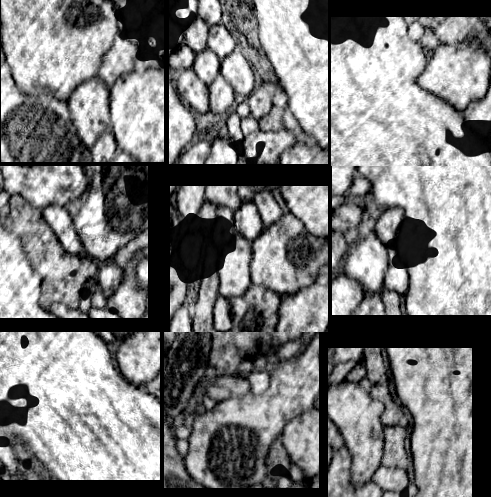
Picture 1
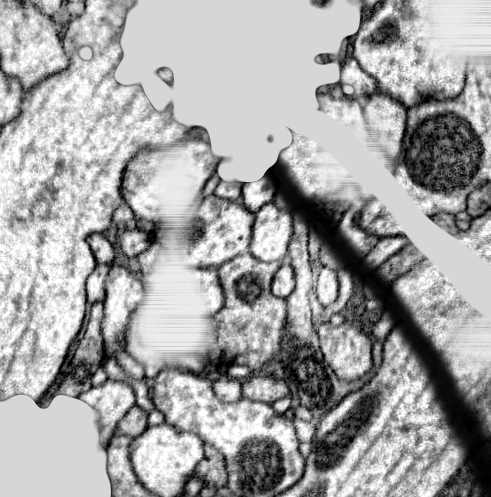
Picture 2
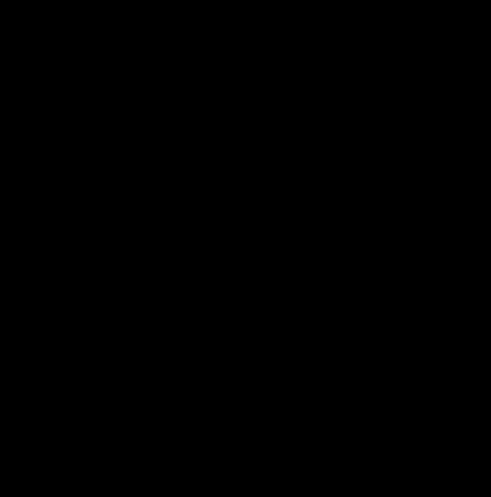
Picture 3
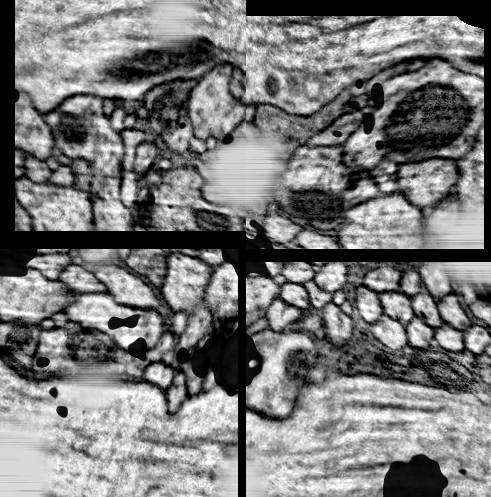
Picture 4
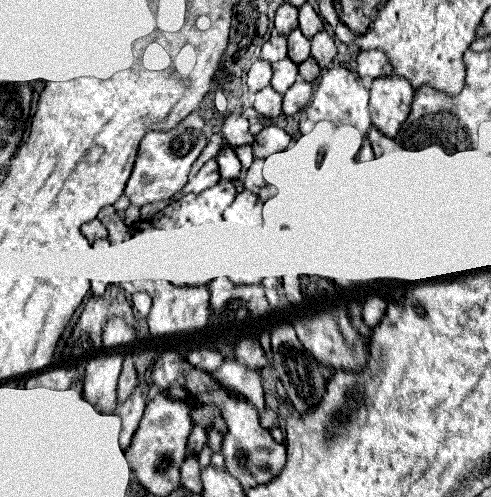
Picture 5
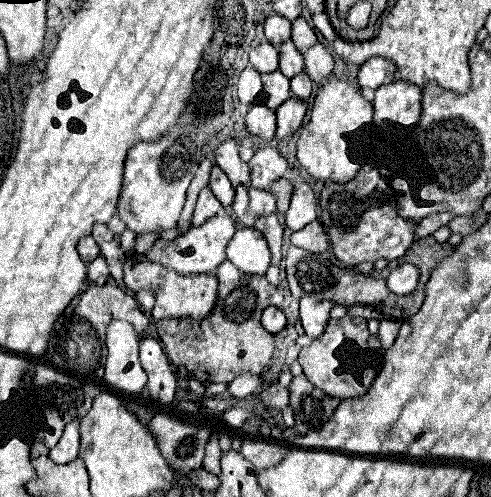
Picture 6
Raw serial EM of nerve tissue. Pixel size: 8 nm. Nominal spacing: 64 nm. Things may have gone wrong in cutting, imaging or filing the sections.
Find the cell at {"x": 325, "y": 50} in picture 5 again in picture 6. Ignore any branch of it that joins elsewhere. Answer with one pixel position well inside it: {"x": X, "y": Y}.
{"x": 319, "y": 64}

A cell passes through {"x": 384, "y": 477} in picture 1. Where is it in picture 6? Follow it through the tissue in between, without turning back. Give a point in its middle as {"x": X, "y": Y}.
{"x": 69, "y": 447}

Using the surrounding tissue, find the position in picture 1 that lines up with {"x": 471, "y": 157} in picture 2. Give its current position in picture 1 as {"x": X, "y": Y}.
{"x": 11, "y": 140}

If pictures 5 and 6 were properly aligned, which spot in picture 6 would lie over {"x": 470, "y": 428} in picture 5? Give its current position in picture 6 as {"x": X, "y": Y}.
{"x": 477, "y": 425}

